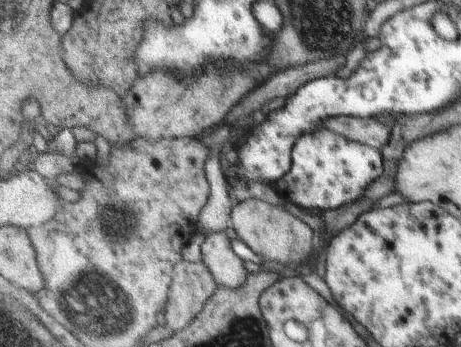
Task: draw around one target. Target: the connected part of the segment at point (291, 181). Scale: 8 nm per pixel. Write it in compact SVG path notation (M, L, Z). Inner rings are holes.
M318 129L297 141L292 170L275 185L283 197L303 209L325 212L361 201L385 172L385 156L378 147L346 138L330 129Z

